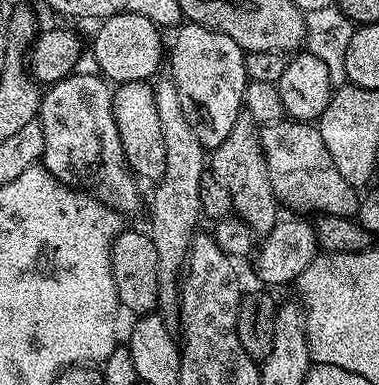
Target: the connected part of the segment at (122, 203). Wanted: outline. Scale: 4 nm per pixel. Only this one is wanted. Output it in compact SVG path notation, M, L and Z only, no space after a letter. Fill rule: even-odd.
M72 74L50 85L42 93L37 117L45 134L41 164L60 182L75 182L71 180L79 180L91 171L87 180L95 187L94 195L107 207L120 214L128 214L139 208L141 184L127 164L121 134L117 134L112 95L112 85L99 74Z

